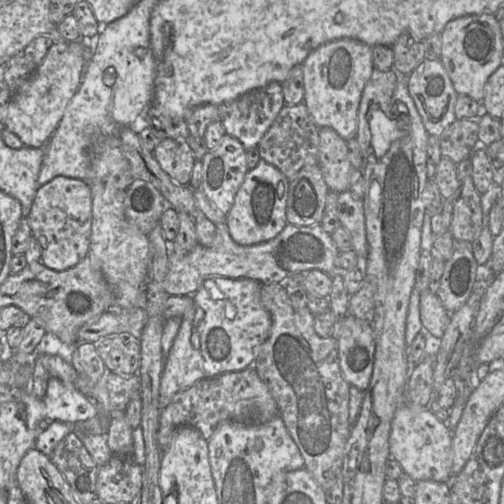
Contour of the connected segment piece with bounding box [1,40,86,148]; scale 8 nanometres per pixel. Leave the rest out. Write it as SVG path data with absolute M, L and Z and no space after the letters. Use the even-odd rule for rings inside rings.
M80 40L53 44L41 64L18 88L9 102L1 127L20 138L24 146L43 148L60 123L82 81L86 47Z

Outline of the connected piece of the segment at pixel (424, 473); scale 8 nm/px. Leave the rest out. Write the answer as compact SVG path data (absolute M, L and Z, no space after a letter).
M404 401L395 411L389 437L390 458L401 465L404 473L408 474L415 482L432 480L450 483L452 477L453 449L452 431L446 423L440 421L429 408L420 405L411 406Z

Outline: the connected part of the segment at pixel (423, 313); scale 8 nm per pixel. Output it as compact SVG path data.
M429 289L420 295L420 319L424 329L438 339L444 336L450 323L450 313L443 307L438 296Z

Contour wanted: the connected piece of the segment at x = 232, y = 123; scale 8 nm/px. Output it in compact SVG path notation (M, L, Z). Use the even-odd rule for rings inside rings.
M273 81L263 87L246 92L228 103L218 106L220 121L226 131L243 145L246 151L257 148L277 115L285 105L282 85Z

